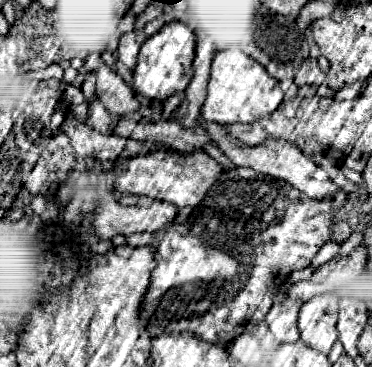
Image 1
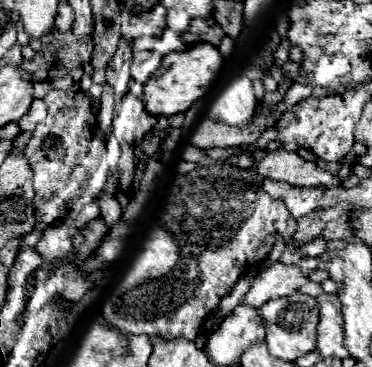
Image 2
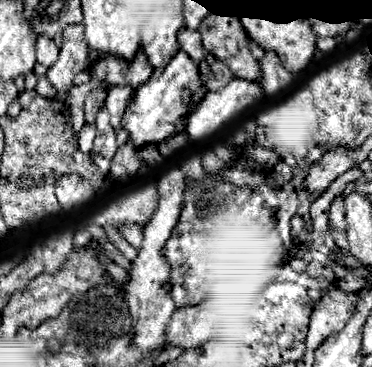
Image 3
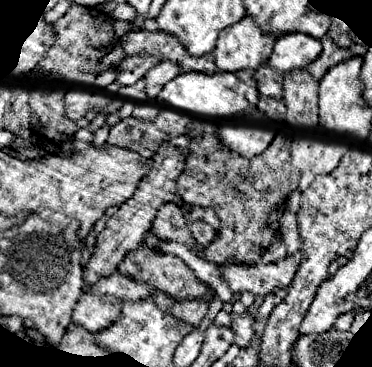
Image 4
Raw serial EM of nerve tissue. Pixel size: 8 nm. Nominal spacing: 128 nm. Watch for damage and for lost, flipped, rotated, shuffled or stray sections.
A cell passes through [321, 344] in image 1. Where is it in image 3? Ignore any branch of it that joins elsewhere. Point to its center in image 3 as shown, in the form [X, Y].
[271, 330]

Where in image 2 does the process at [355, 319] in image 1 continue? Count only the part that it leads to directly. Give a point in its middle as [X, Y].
[331, 330]

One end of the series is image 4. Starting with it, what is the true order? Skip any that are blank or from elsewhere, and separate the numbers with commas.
4, 3, 2, 1

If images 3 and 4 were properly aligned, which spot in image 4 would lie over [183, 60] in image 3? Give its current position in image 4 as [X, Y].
[252, 78]

